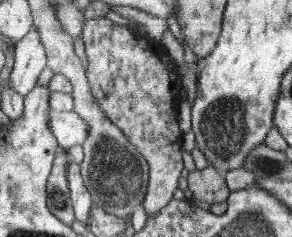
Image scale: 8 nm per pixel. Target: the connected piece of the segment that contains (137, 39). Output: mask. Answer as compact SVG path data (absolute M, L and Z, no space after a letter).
M106 17L86 21L83 42L88 56L87 77L94 100L149 163L149 190L143 207L148 218L152 218L166 209L174 198L174 192L185 185L184 133L178 123L180 88L183 85L178 67L155 64L163 56L156 40L128 30Z

